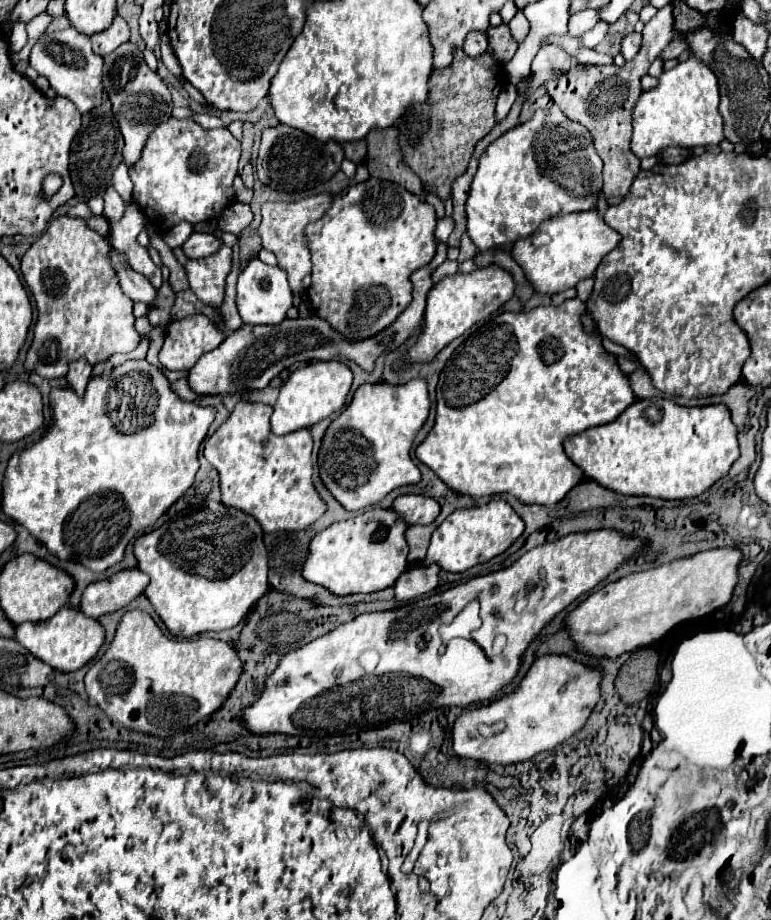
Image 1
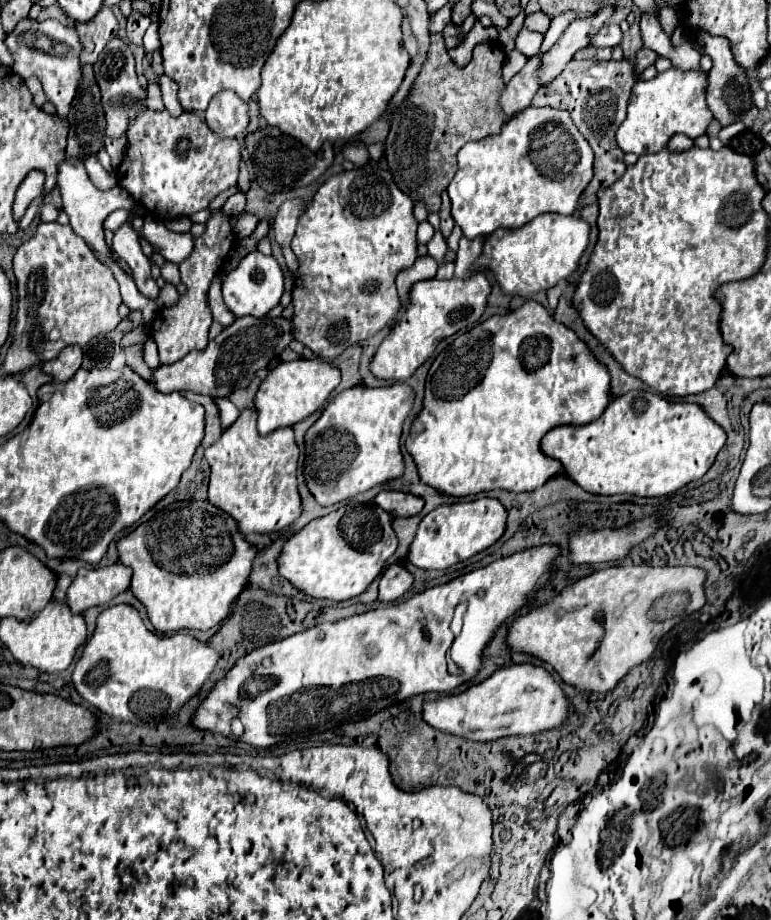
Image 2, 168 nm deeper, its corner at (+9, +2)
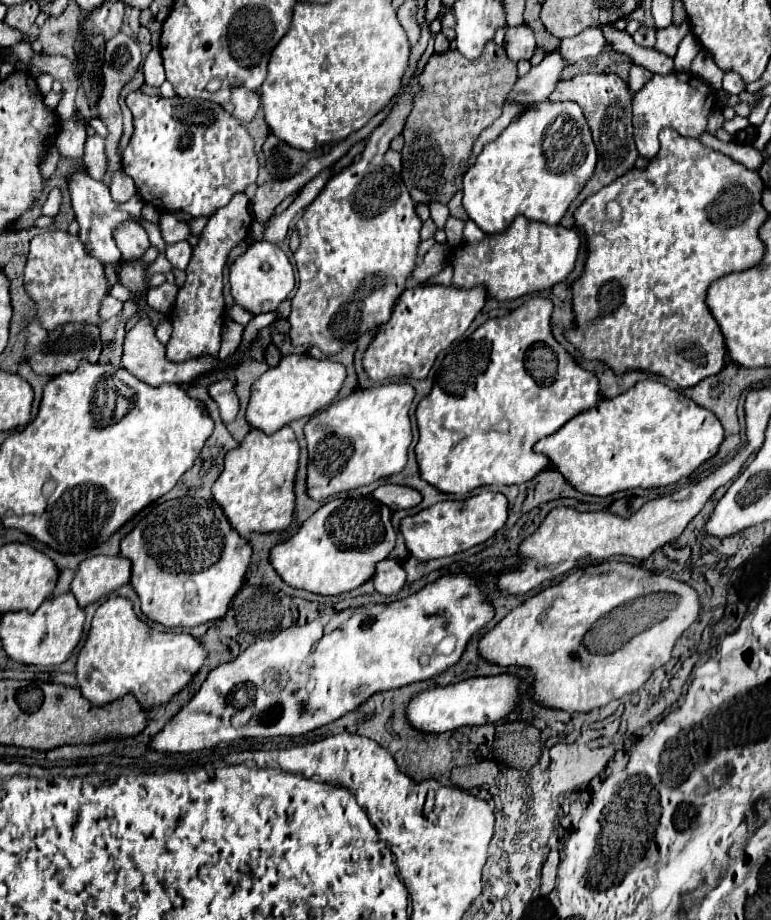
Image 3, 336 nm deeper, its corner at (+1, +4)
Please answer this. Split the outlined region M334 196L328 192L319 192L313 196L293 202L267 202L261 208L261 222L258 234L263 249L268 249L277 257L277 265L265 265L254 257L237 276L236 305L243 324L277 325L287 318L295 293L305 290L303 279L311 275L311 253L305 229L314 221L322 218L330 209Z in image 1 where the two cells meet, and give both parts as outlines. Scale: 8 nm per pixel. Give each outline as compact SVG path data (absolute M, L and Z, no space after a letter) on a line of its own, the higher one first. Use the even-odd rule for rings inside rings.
M319 192L313 196L293 202L267 202L261 208L261 222L258 234L263 249L268 249L277 257L277 266L287 274L287 281L294 293L302 294L305 290L303 279L311 275L311 253L305 229L314 221L322 218L330 209L334 196L328 192Z
M254 257L245 269L237 276L236 305L243 324L277 325L287 318L288 309L292 306L293 289L287 281L287 274L277 265L265 265Z

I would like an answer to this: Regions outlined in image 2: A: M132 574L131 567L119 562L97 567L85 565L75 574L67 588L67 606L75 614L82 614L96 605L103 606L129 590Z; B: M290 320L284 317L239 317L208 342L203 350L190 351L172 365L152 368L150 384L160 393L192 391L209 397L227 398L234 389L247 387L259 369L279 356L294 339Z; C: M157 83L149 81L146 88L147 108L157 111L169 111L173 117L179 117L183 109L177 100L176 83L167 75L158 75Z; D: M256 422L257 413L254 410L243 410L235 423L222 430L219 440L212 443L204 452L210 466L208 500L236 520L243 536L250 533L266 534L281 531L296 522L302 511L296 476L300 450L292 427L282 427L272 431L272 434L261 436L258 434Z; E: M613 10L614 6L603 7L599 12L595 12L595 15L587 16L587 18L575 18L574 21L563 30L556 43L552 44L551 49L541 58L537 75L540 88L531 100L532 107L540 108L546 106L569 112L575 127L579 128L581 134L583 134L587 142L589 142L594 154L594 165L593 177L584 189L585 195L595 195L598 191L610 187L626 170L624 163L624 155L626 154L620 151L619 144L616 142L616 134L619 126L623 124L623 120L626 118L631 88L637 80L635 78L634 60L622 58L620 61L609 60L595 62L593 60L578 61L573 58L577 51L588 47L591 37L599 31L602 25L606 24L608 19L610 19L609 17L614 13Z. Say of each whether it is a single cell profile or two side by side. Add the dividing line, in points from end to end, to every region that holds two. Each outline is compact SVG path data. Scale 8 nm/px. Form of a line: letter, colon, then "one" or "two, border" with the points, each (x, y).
A: one
B: one
C: two, border (157, 82), (161, 102), (165, 109)
D: one
E: two, border (574, 58), (553, 80), (545, 86), (540, 86)

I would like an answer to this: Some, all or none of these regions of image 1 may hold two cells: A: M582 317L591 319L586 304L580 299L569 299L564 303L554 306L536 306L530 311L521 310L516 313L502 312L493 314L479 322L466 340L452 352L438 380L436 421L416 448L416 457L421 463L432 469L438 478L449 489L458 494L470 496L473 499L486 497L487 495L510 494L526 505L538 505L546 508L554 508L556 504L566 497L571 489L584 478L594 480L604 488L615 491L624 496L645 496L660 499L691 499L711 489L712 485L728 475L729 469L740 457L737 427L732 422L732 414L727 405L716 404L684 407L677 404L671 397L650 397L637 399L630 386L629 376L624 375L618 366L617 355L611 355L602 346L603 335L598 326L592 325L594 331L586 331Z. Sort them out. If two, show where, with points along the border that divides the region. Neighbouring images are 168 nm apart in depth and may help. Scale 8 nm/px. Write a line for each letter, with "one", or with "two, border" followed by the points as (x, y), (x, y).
A: two, border (637, 400), (614, 420), (590, 426), (570, 435), (564, 441), (565, 454), (585, 477)

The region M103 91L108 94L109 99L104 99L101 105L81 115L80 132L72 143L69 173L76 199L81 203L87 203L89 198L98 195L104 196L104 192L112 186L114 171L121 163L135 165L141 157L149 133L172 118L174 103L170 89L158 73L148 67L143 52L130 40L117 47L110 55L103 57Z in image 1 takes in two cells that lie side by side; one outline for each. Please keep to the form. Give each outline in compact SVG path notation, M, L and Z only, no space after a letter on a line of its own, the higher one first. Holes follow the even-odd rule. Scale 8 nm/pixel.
M130 40L103 57L103 91L108 94L112 114L125 142L123 163L135 165L141 157L149 133L172 118L173 95L158 73L148 67L138 45Z
M104 99L101 105L81 115L81 128L72 143L69 164L69 173L78 201L87 203L89 198L104 196L104 192L112 186L114 171L123 163L124 144L109 99Z

